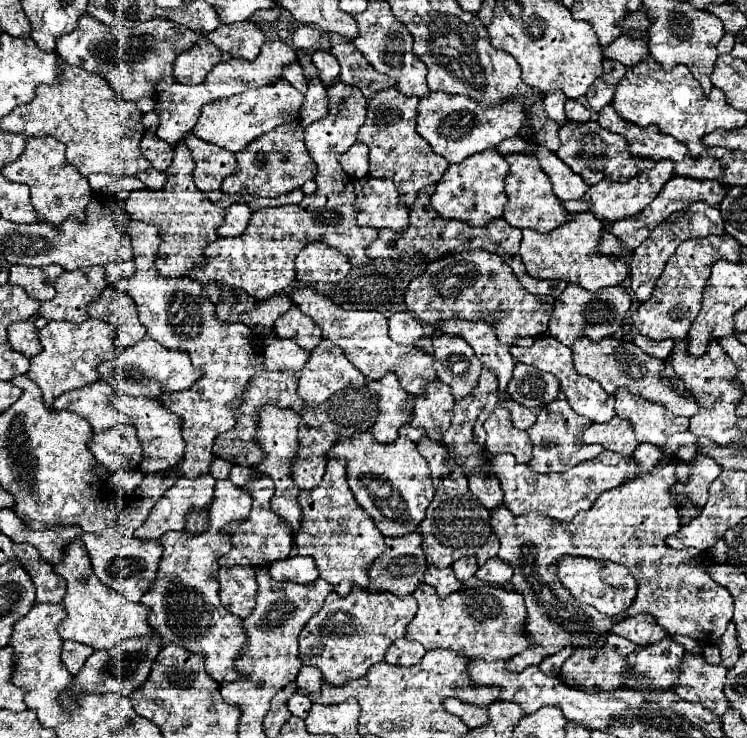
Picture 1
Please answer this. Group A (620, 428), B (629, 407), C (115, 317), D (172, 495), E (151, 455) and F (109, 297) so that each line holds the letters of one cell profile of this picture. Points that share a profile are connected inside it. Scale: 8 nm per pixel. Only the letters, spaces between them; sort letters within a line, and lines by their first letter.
A
B
C F
D
E

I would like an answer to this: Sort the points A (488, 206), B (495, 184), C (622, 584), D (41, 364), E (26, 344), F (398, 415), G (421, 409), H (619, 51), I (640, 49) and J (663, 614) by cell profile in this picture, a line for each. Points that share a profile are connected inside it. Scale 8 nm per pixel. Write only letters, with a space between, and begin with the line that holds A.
A B
C
D
E
F
G
H I
J

